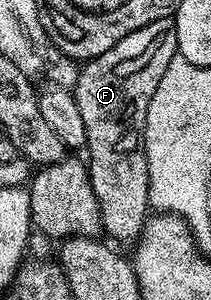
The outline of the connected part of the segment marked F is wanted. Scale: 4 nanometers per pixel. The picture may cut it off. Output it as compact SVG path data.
M155 20L155 24L139 28L131 36L123 36L115 48L103 52L103 56L88 59L77 71L75 97L79 116L85 121L84 149L93 153L91 177L95 196L101 202L101 224L114 243L136 243L142 229L150 217L149 165L143 145L143 131L147 120L149 98L155 96L155 84L159 81L165 66L177 54L177 27L166 20Z

